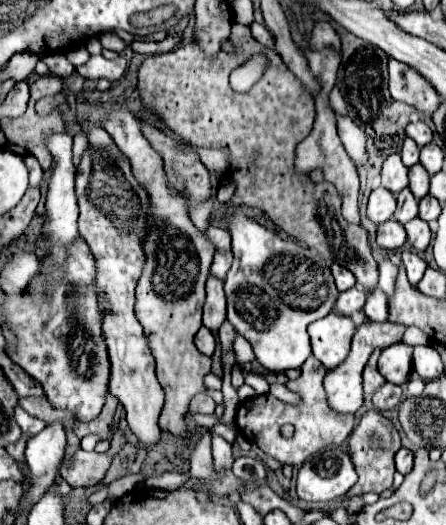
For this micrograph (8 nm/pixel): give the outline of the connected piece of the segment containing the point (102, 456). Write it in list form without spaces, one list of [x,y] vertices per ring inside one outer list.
[[[116,430],[110,441],[110,448],[104,453],[84,452],[76,450],[68,462],[62,460],[60,464],[60,476],[70,484],[70,488],[80,488],[80,486],[96,486],[108,466],[112,464],[114,457],[118,454],[119,447],[125,444],[125,439],[121,431]]]

